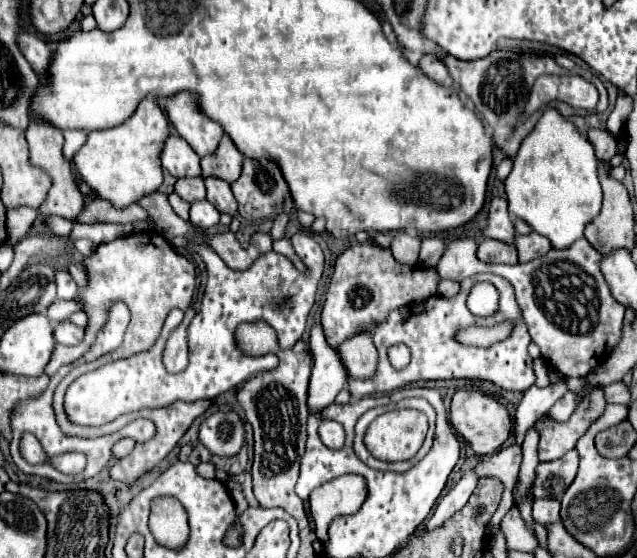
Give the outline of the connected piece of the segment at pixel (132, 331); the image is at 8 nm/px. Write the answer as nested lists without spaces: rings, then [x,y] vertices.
[[[144,230],[100,244],[96,252],[92,252],[84,262],[84,272],[88,282],[86,286],[78,288],[74,300],[88,316],[86,328],[94,328],[92,306],[104,306],[104,302],[110,304],[112,300],[124,300],[132,314],[122,346],[94,360],[92,362],[94,368],[102,366],[102,362],[114,362],[150,350],[150,346],[154,346],[154,342],[160,336],[168,312],[172,308],[182,308],[182,310],[190,308],[194,294],[194,264],[186,256],[176,252],[168,244],[168,240],[156,230]]]

